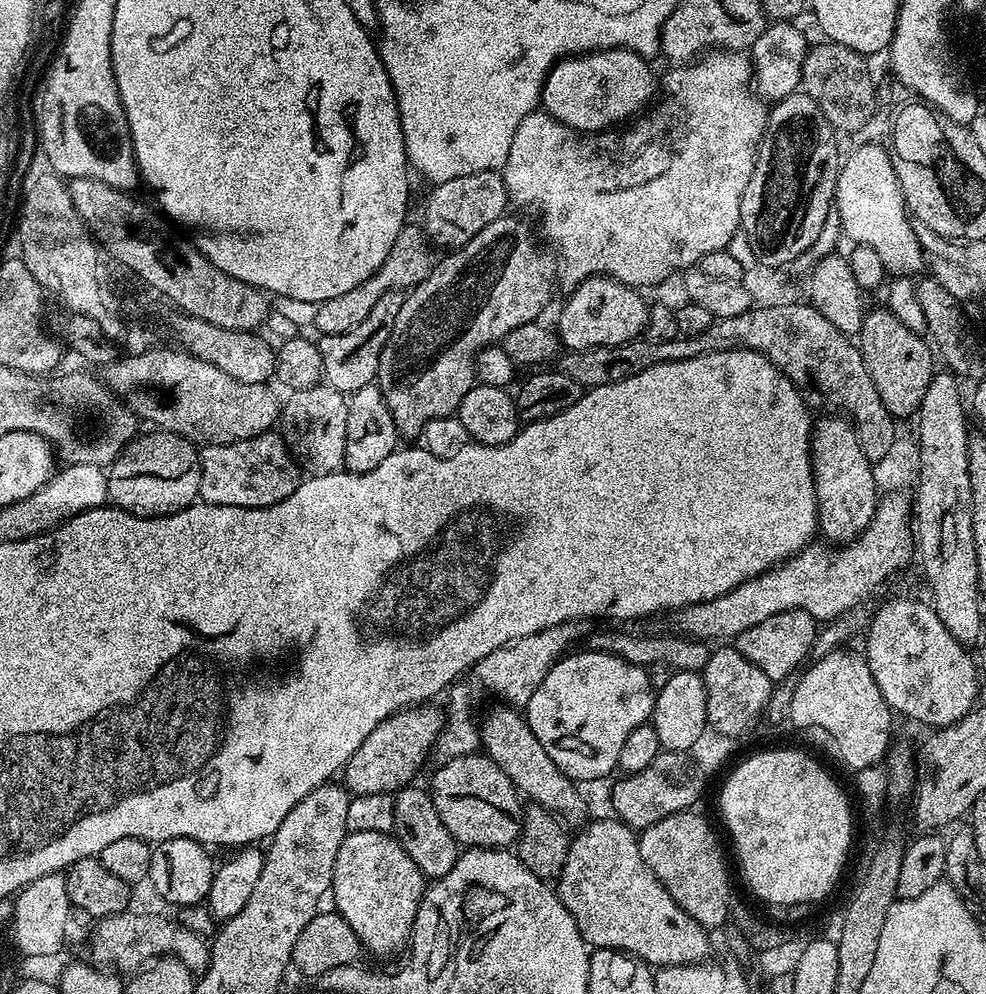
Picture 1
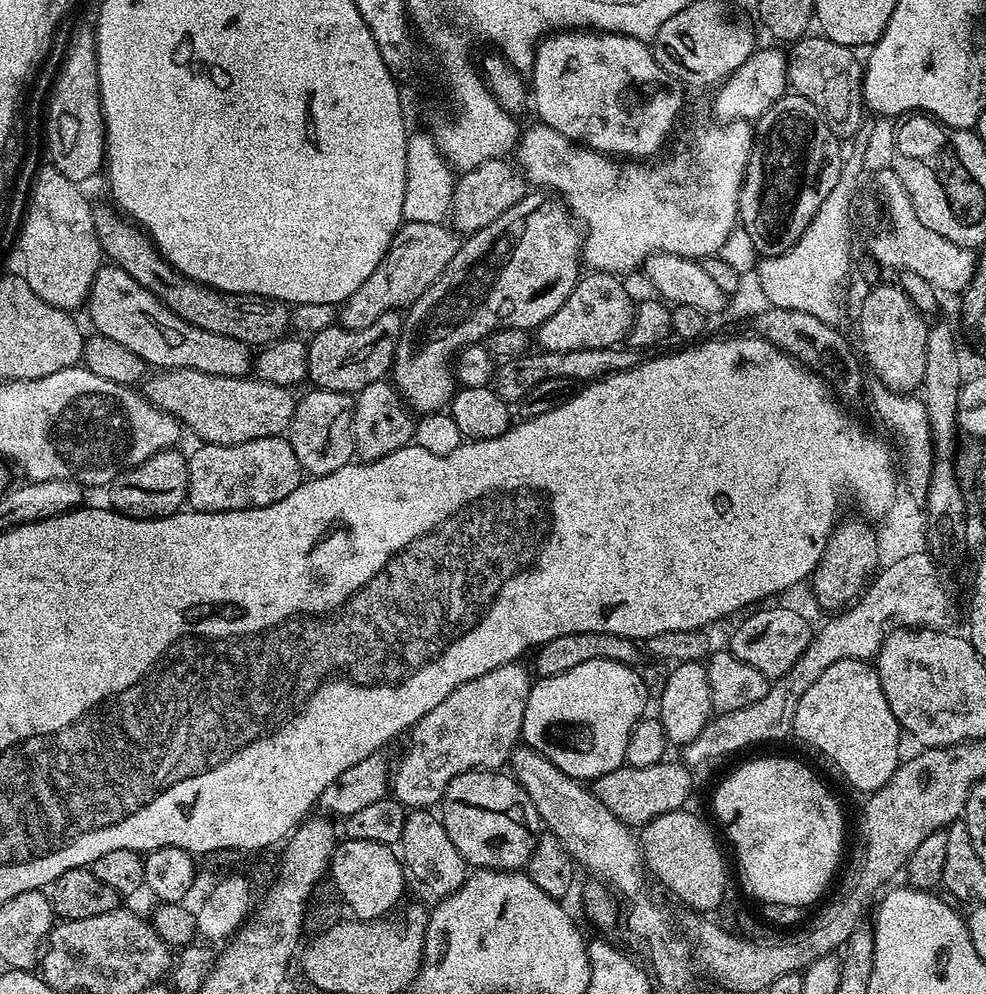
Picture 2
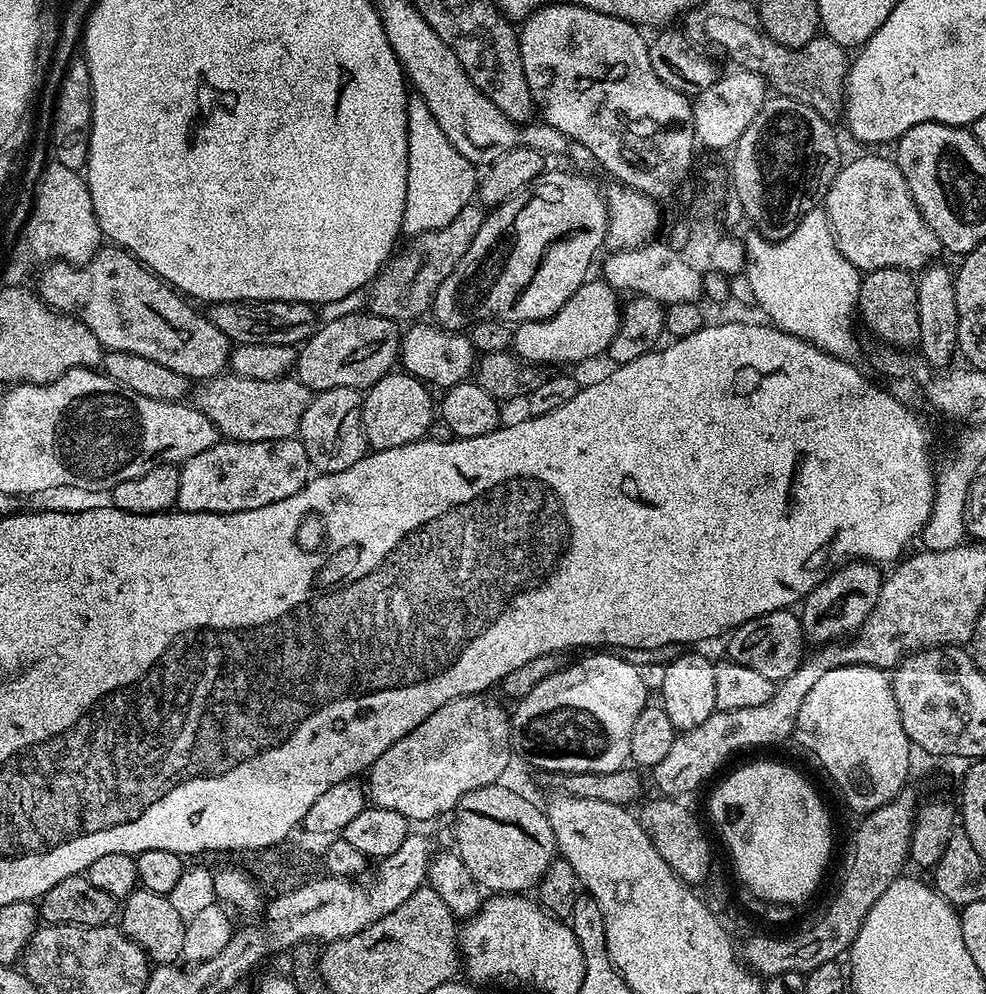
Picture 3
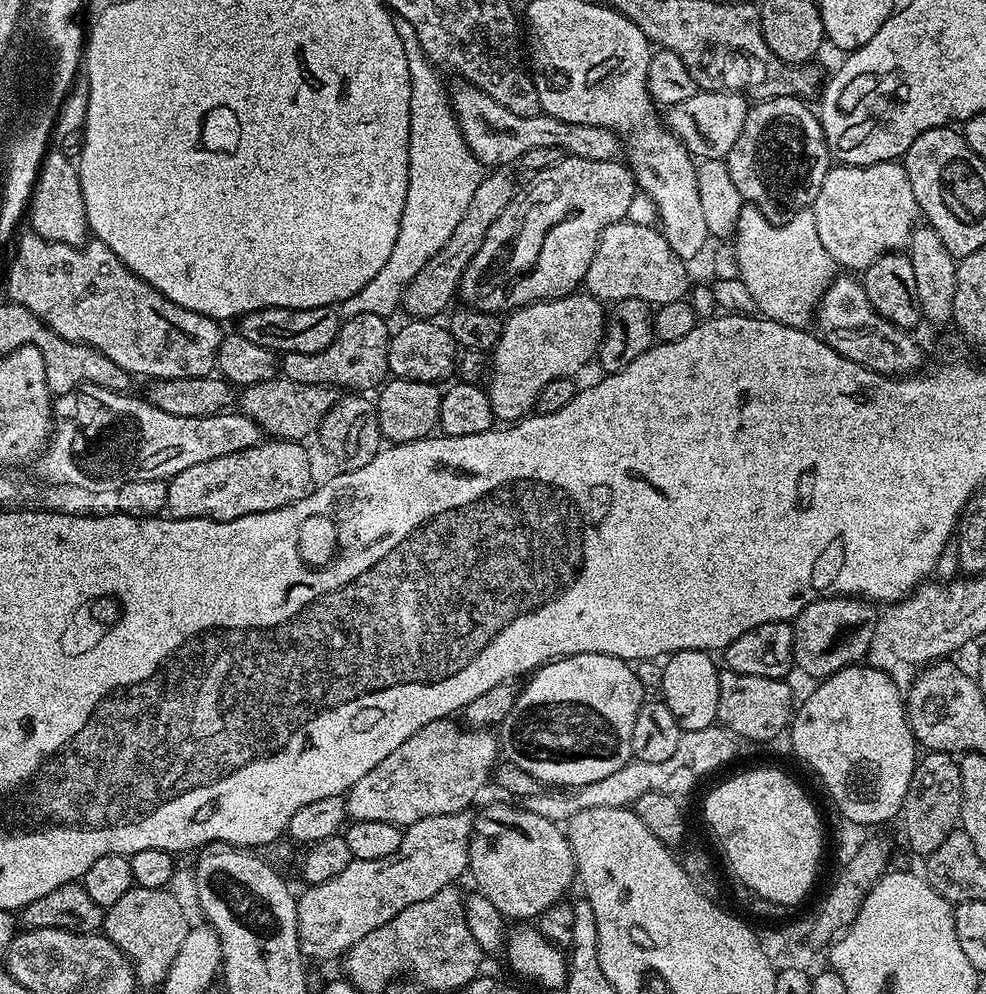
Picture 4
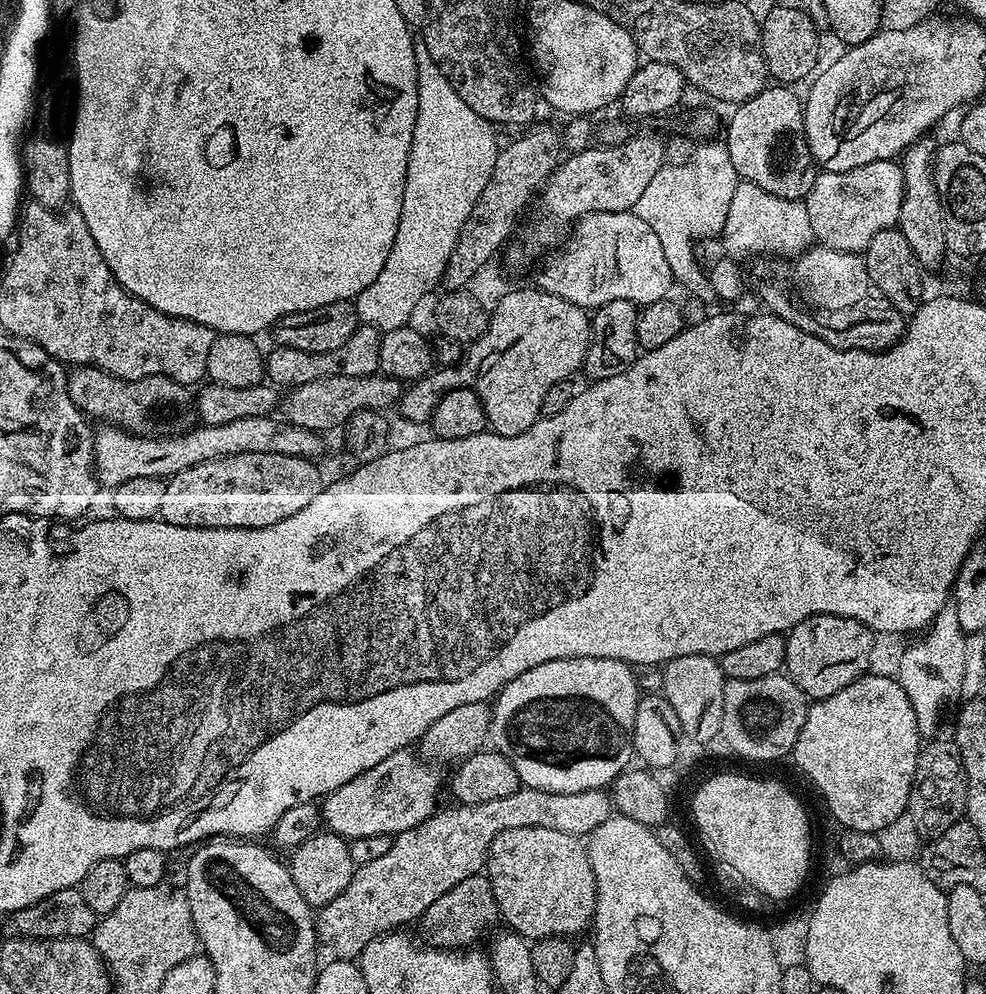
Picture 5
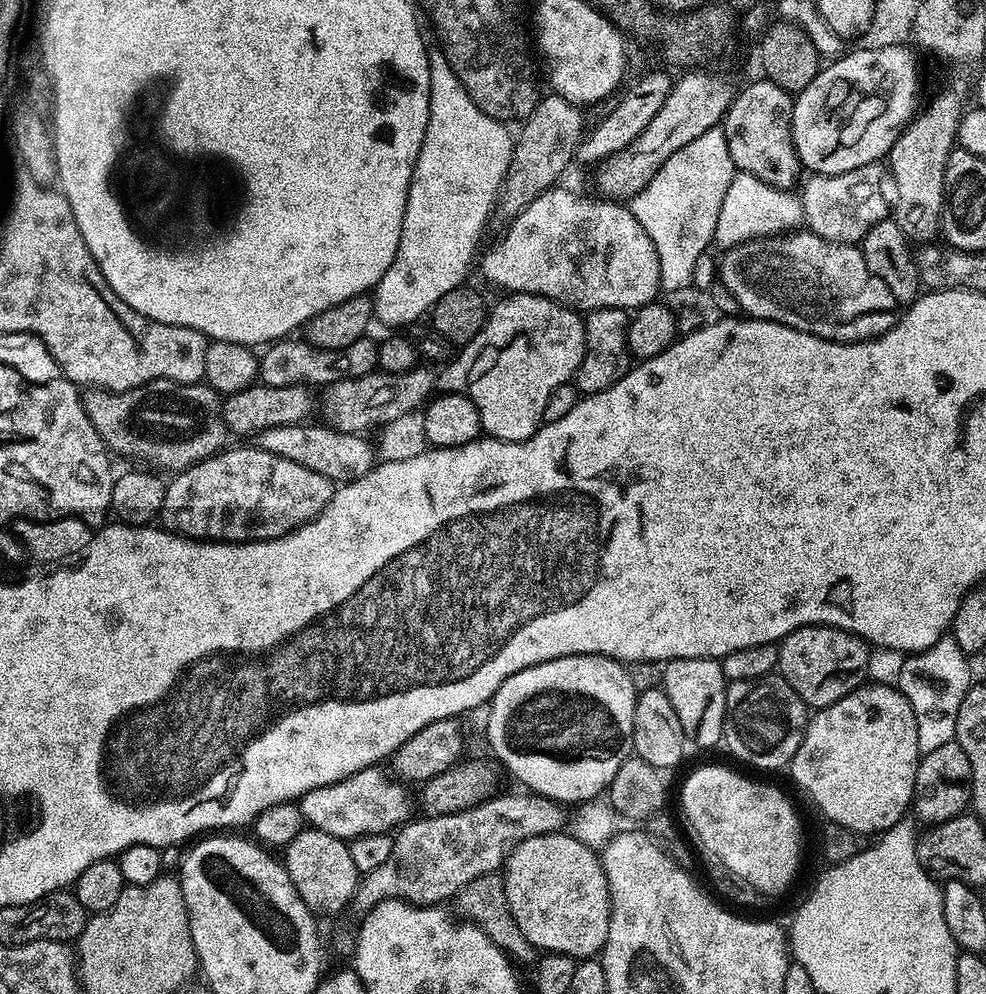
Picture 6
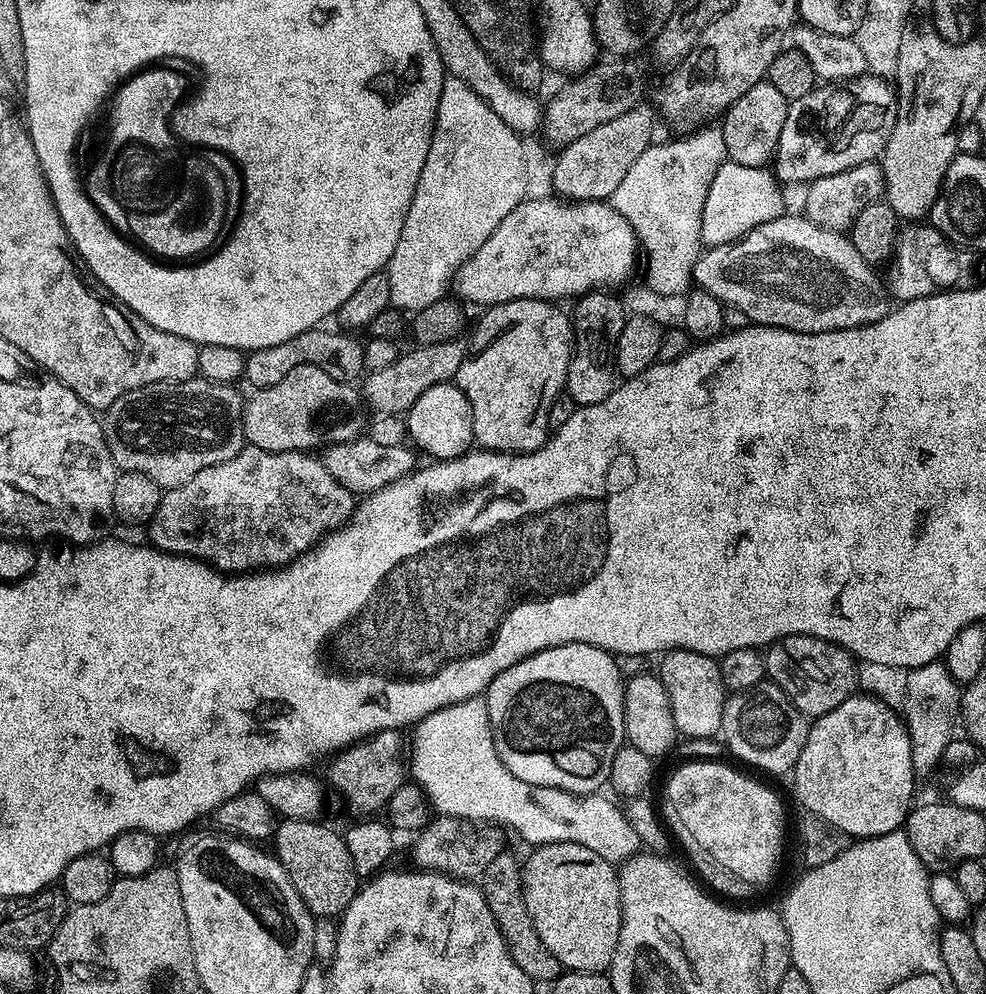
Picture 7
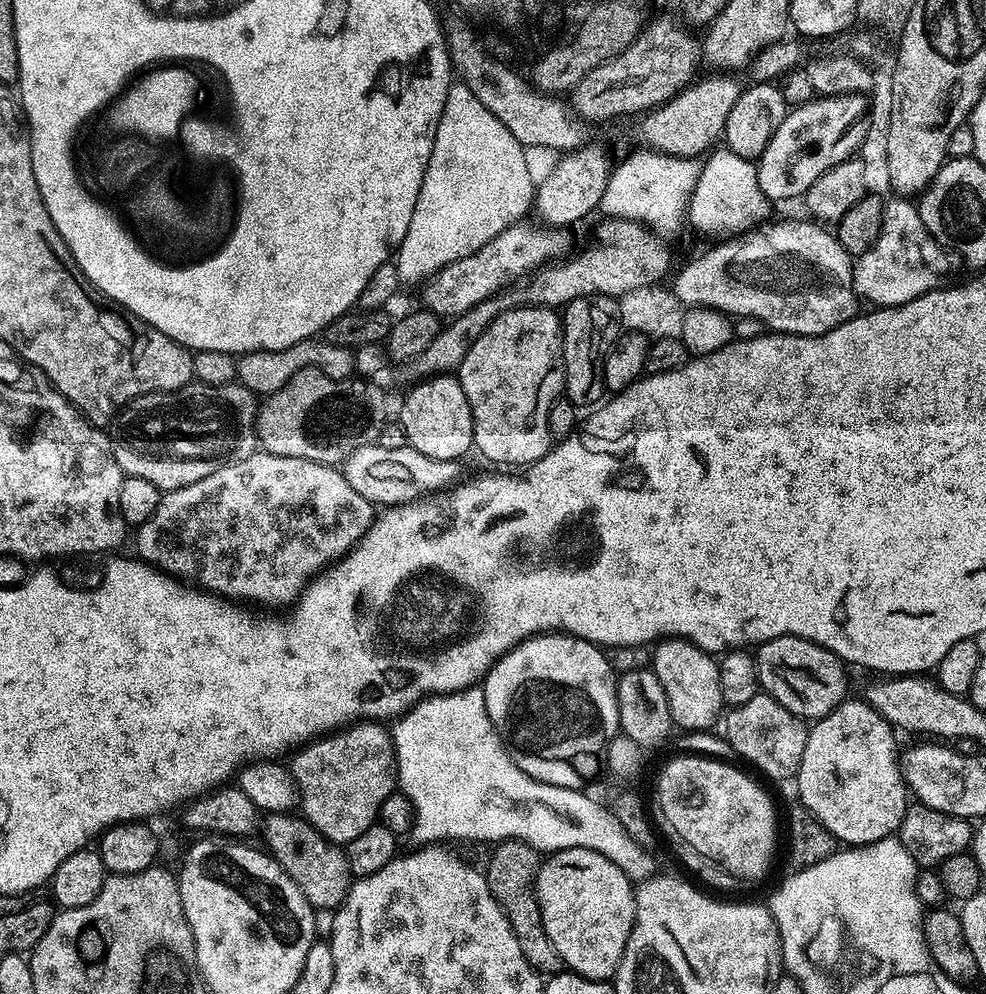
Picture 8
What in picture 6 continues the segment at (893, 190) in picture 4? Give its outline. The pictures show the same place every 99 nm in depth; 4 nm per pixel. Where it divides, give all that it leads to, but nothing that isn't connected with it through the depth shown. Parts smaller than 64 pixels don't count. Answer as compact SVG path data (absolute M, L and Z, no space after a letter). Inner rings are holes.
M877 162L858 166L858 170L846 170L833 176L807 177L800 204L804 207L804 224L807 231L828 239L830 242L859 245L865 234L878 221L885 219L890 212L890 204L884 201L880 187L886 184L886 168Z

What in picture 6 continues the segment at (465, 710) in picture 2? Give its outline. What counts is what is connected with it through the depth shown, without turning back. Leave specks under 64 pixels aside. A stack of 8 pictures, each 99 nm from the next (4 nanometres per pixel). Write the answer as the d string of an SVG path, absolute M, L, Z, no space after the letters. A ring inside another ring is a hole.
M379 767L367 768L344 780L318 786L301 795L298 807L303 823L345 842L353 840L355 836L391 833L397 826L403 825L410 816L408 800L399 788L401 785L387 784L380 771Z

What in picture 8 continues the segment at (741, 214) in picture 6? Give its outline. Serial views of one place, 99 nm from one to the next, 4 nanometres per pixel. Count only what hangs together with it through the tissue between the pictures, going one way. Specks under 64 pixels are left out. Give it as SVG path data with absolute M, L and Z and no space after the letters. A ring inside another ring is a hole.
M726 146L719 148L711 151L708 160L701 165L687 214L689 225L712 240L733 239L751 231L769 217L772 207L768 196L762 193L756 164L734 154Z

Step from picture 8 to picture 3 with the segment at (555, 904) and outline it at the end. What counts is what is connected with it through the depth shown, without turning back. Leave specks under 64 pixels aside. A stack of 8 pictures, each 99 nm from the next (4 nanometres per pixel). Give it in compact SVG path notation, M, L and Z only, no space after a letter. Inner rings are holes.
M503 783L487 784L478 790L470 790L460 799L455 809L456 845L454 851L473 876L481 889L492 894L528 894L539 885L546 874L550 862L557 859L556 839L550 830L547 815L536 804L531 804L524 796L519 796L512 788L503 788Z

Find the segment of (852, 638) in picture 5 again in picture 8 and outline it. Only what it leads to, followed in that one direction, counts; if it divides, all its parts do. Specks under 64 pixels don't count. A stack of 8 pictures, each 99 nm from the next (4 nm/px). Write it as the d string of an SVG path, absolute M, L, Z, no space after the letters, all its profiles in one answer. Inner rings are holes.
M779 636L773 640L765 640L755 649L754 655L761 689L782 702L782 706L786 706L790 714L805 722L821 720L849 695L849 669L844 661L812 640L797 636Z

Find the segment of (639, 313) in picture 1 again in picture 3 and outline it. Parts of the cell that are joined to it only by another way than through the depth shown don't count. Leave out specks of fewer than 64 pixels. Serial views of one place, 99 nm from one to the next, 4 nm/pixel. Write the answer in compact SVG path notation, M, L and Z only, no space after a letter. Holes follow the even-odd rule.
M589 278L584 281L582 286L578 286L578 290L574 290L574 294L568 301L566 301L563 306L560 307L556 313L550 318L546 318L545 320L531 320L530 322L526 322L525 324L519 325L515 329L514 332L514 352L515 355L519 356L521 360L528 360L531 364L539 364L541 366L549 366L548 364L576 364L579 360L592 360L595 356L603 357L605 353L608 351L608 347L610 346L610 342L614 342L614 334L618 334L618 326L620 325L620 314L622 311L622 300L618 295L617 289L611 288L607 282L603 279L597 278Z

